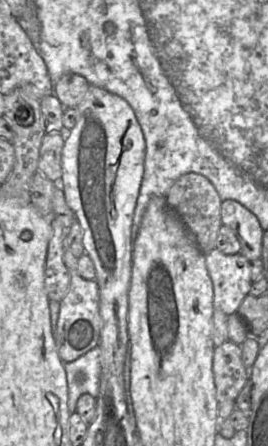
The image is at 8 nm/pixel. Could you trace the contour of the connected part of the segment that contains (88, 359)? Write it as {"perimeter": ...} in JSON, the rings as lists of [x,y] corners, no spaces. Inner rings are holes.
{"perimeter":[[[98,346],[88,351],[75,361],[65,363],[64,370],[67,381],[67,406],[69,413],[77,413],[77,401],[82,394],[90,394],[97,399],[101,380],[101,348]],[[85,373],[85,380],[76,383],[74,375]]]}

